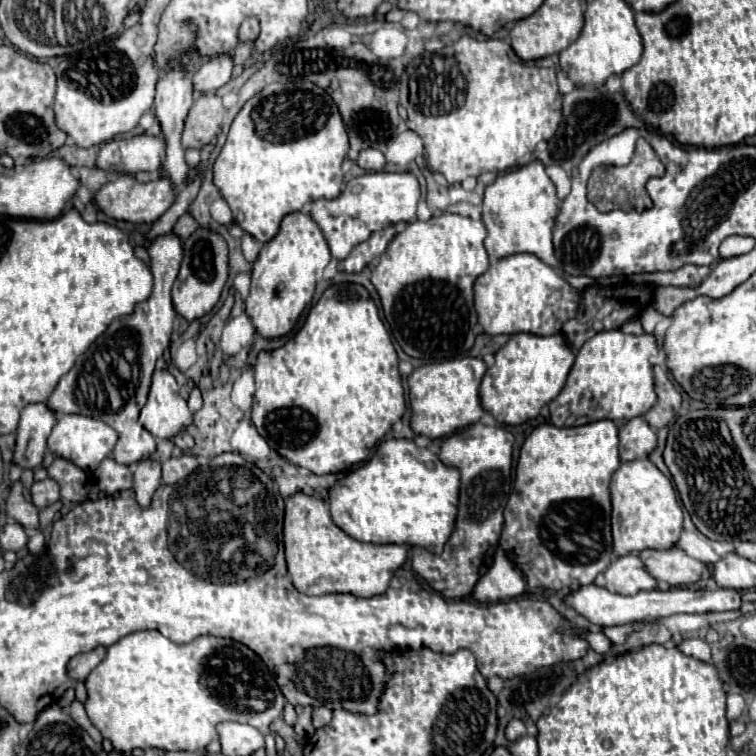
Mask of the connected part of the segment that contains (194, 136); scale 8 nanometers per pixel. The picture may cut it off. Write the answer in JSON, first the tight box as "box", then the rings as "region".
{"box":[181,93,225,149],"region":[[[215,93],[201,95],[193,103],[193,107],[187,115],[183,139],[181,139],[183,147],[201,149],[209,141],[213,141],[223,123],[223,115],[225,115],[225,107],[223,107],[219,95],[215,95]]]}

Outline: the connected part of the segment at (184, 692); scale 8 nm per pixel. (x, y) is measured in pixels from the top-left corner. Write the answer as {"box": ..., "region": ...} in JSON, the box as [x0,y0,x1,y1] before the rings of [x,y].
{"box":[85,631,285,751],"region":[[[135,631],[125,635],[121,641],[117,641],[115,645],[109,647],[105,659],[89,673],[87,681],[87,701],[85,701],[85,711],[91,719],[91,723],[101,731],[103,737],[107,737],[115,749],[121,751],[131,751],[131,749],[163,749],[163,751],[203,751],[213,739],[217,739],[217,725],[223,721],[237,721],[237,723],[247,723],[253,725],[255,729],[259,729],[265,737],[271,735],[271,723],[283,715],[283,705],[285,705],[285,697],[275,681],[275,677],[269,673],[269,669],[265,667],[265,663],[243,643],[233,641],[233,639],[221,639],[221,637],[197,637],[195,641],[187,643],[187,645],[175,645],[173,641],[169,641],[167,637],[163,637],[159,631]]]}

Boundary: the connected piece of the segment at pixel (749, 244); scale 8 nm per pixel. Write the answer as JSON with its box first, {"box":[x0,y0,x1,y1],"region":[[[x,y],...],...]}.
{"box":[719,235,755,259],"region":[[[733,235],[733,237],[727,237],[727,239],[721,243],[719,253],[721,253],[723,259],[727,259],[727,257],[735,257],[735,255],[749,253],[753,247],[755,247],[755,239],[753,239],[753,237]]]}

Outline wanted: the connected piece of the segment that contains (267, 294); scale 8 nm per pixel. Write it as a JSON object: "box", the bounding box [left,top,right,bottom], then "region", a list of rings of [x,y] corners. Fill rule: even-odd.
{"box":[245,211,329,339],"region":[[[301,211],[285,215],[279,233],[259,251],[259,259],[251,273],[251,293],[245,301],[245,311],[263,337],[275,339],[293,329],[299,315],[311,301],[317,279],[329,261],[329,245],[311,215]]]}

